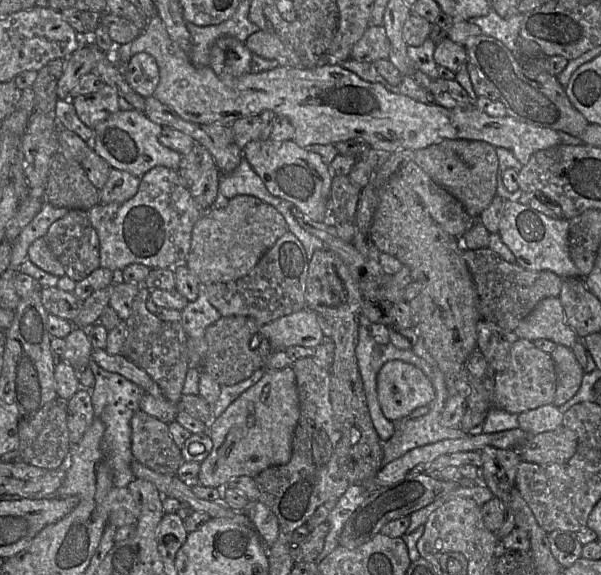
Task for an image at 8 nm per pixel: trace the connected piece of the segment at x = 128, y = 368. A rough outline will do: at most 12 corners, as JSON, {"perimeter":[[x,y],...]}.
{"perimeter":[[94,348],[92,361],[154,397],[164,396],[146,371],[122,355]]}

